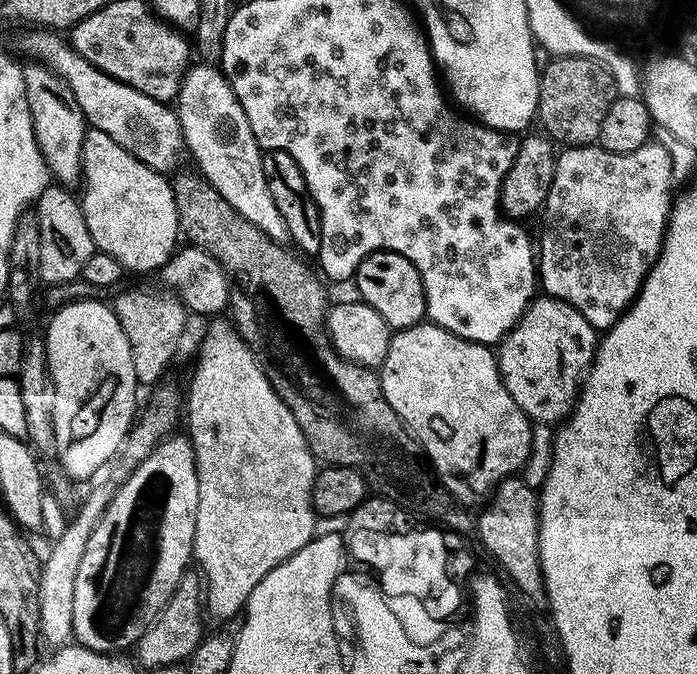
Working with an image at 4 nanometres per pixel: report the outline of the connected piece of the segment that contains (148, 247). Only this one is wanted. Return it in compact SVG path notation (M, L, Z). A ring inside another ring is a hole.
M94 127L87 129L80 156L84 184L80 209L90 229L93 249L118 258L129 273L160 270L177 251L176 239L182 236L169 177L146 166L130 150L122 150L110 134Z

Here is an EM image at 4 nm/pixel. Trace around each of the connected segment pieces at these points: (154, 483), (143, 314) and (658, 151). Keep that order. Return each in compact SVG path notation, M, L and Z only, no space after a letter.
M173 434L162 441L128 475L126 488L136 492L140 499L136 504L136 521L126 525L124 532L102 537L100 549L89 547L78 566L78 578L74 578L72 634L75 643L105 654L120 654L135 646L142 634L146 634L148 627L158 619L166 602L170 602L178 582L189 571L198 514L198 474L194 450L187 435Z
M132 288L129 290L129 292L122 293L121 296L117 298L116 304L114 303L114 311L116 313L116 317L118 318L118 322L122 326L122 330L126 334L126 342L130 342L130 358L134 362L134 374L136 375L136 383L140 386L144 386L144 384L152 384L151 386L156 386L165 379L164 371L166 371L167 368L171 366L172 359L174 359L176 356L176 347L179 346L180 339L182 339L184 336L184 327L186 327L188 324L188 318L190 319L190 312L188 308L186 308L175 295L166 295L169 296L163 296L163 294L160 292L147 292L147 290L144 288Z
M649 142L638 146L638 150L629 152L607 152L606 149L599 146L565 147L556 157L554 183L550 186L550 194L542 209L544 221L540 224L540 244L538 240L539 287L556 300L574 306L574 310L578 310L578 314L582 314L582 318L586 318L586 322L590 322L590 326L594 326L597 330L613 328L620 321L620 315L636 301L636 295L640 293L644 279L648 277L649 270L656 265L656 259L660 257L660 249L664 247L664 233L668 231L668 216L672 213L673 203L672 159L659 142Z

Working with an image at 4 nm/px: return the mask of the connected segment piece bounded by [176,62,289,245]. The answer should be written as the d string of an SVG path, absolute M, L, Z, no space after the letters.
M208 62L193 65L185 72L176 99L176 113L183 130L185 149L196 160L201 177L218 190L242 218L247 218L265 232L274 242L289 243L286 222L270 198L270 190L264 173L264 158L260 143L250 130L250 122L242 110L242 102L234 94L223 71Z

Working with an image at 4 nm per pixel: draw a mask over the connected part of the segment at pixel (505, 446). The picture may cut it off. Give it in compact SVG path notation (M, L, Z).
M421 322L409 328L393 331L388 353L380 364L378 375L382 386L382 394L386 394L386 402L390 402L394 414L398 414L398 418L402 418L402 422L408 427L412 437L419 442L433 473L438 477L440 483L444 485L447 492L453 496L457 504L473 506L472 504L481 503L480 505L483 505L495 492L502 480L508 476L517 475L528 461L534 435L533 421L528 419L528 415L518 406L518 402L514 402L514 398L510 398L510 390L506 390L506 386L502 382L502 374L498 370L495 351L489 345L475 344L462 339L458 334L454 334L442 326L431 322Z

